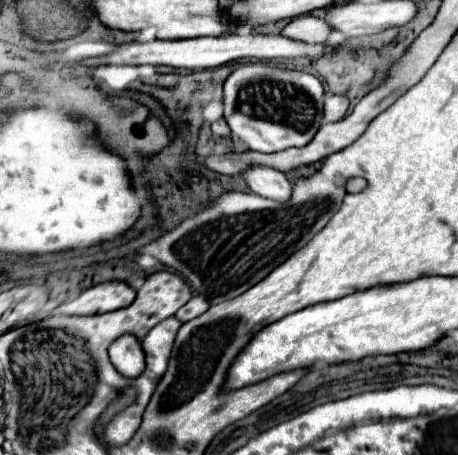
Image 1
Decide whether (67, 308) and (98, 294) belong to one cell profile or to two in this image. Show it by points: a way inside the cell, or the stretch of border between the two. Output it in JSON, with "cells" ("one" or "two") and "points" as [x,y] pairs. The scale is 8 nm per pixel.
{"cells":"one","points":[[94,295]]}

